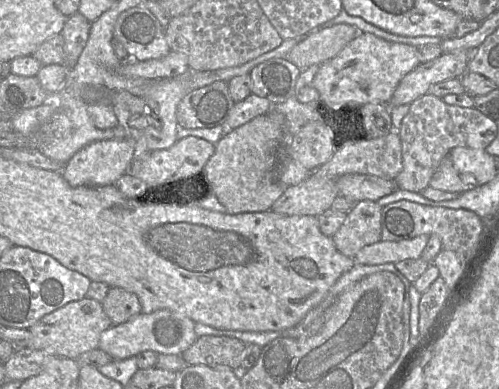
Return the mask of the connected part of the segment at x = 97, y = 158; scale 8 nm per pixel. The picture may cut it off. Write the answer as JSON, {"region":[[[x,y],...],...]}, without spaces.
{"region":[[[137,137],[125,139],[110,139],[92,142],[77,151],[63,166],[62,175],[72,187],[114,185],[129,168],[134,159],[134,149]]]}

